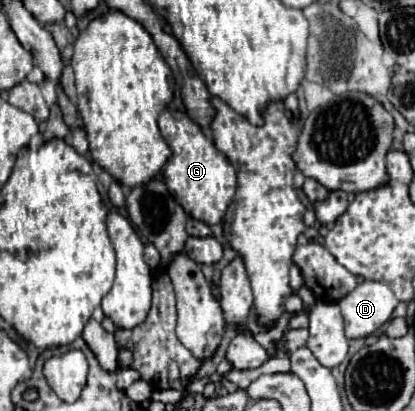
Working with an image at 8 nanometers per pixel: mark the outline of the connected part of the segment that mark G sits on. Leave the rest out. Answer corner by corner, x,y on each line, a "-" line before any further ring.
167,109
159,117
159,129
163,139
171,149
171,159
165,165
163,177
173,199
185,209
185,213
197,221
207,223
209,227
223,221
229,203
235,197
237,171
233,165
217,151
213,139
203,133
203,129
191,121
183,111

